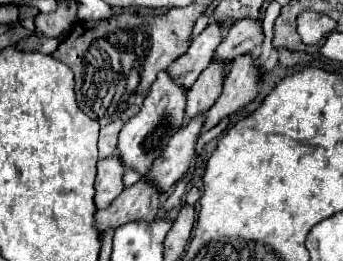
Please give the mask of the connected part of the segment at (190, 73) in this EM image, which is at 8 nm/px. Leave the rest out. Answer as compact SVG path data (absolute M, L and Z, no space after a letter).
M211 23L201 35L197 35L189 45L187 55L179 57L169 65L167 71L173 77L173 81L177 81L183 89L191 89L199 73L211 63L213 51L221 43L221 37L223 37L221 23Z

